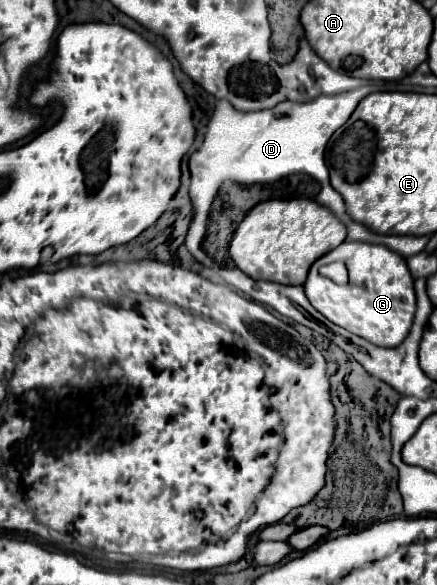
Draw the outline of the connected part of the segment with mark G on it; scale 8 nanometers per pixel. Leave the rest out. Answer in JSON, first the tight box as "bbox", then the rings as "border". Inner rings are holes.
{"bbox":[304,242,416,348],"border":[[[342,242],[338,248],[318,258],[318,264],[312,264],[304,290],[310,304],[320,314],[324,314],[334,324],[350,330],[356,336],[362,336],[364,340],[376,346],[386,346],[386,348],[398,346],[412,328],[412,320],[416,312],[412,274],[406,268],[406,260],[400,254],[380,244]],[[336,260],[346,262],[350,276],[350,282],[346,286],[338,286],[332,280],[326,280],[318,274],[320,266]]]}

